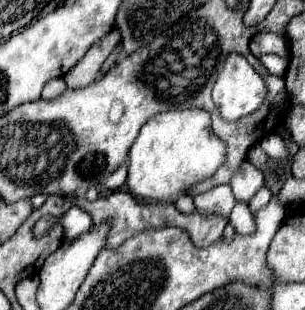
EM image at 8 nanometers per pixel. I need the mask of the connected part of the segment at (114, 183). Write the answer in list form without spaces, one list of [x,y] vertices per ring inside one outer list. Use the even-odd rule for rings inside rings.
[[[120,166],[120,170],[116,170],[116,172],[106,180],[104,186],[106,186],[108,190],[118,190],[118,188],[126,182],[126,168],[128,168],[128,166]]]

